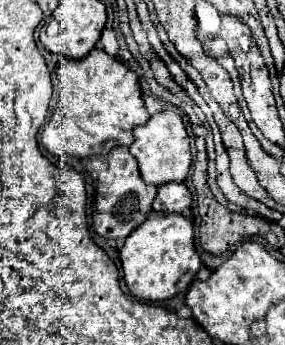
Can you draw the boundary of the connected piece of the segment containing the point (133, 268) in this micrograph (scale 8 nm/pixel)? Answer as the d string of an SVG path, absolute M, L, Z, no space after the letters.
M153 212L145 224L137 226L127 238L123 248L119 250L123 278L129 292L139 300L167 300L173 298L187 286L179 286L181 280L187 284L187 276L191 278L203 266L197 250L195 250L195 232L193 222L181 214L163 214Z

